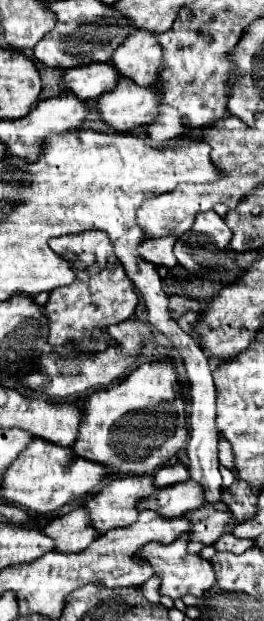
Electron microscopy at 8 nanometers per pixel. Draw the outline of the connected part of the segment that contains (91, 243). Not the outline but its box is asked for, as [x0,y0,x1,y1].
[46,230,138,352]

